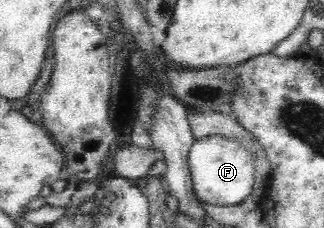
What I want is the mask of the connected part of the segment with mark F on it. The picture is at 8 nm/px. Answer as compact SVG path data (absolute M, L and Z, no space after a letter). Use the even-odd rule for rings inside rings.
M220 135L196 140L189 155L190 175L196 195L208 205L233 207L250 198L255 167L248 151L236 141Z

